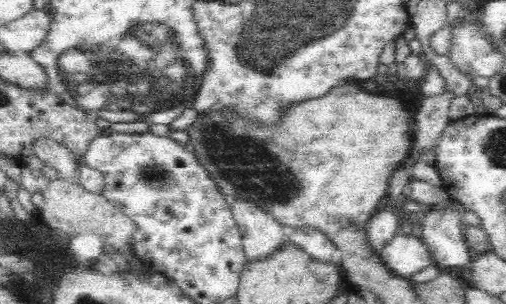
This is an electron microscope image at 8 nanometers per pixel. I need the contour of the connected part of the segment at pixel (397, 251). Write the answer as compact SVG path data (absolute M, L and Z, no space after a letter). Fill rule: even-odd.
M403 233L394 235L381 250L380 257L387 270L405 279L431 266L430 253L422 239Z

